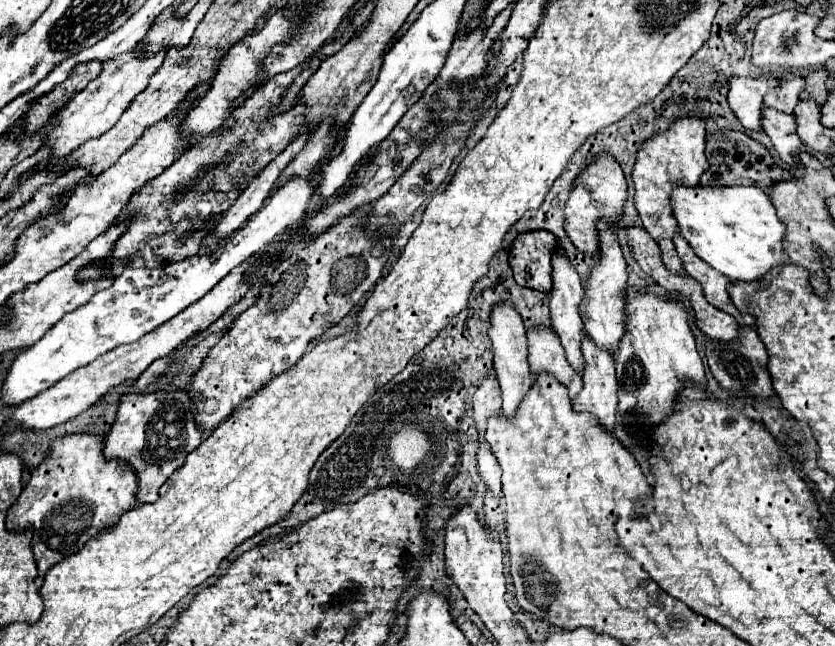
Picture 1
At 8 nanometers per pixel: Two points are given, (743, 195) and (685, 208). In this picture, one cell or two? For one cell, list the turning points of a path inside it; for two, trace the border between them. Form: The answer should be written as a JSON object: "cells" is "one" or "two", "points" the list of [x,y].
{"cells":"one","points":[[692,207]]}

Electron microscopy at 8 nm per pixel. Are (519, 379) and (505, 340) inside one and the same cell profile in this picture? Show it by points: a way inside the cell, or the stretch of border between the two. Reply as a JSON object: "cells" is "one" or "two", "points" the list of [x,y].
{"cells":"one","points":[[508,360]]}

